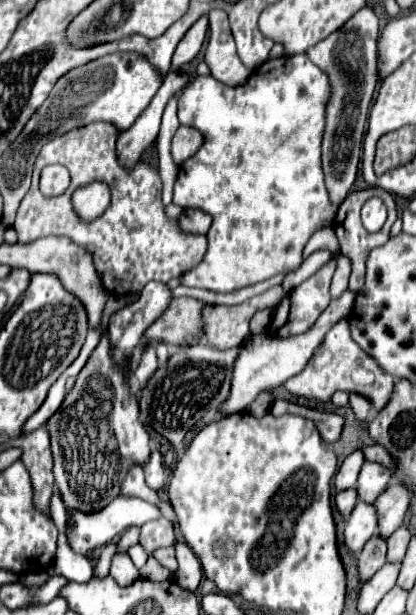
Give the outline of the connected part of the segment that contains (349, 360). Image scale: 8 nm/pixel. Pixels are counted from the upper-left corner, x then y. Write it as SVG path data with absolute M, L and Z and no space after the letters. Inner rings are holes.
M342 319L338 321L324 337L322 345L316 349L314 357L310 359L308 367L288 379L284 383L284 387L294 393L294 395L300 395L300 397L318 399L318 401L330 401L334 391L346 391L346 393L356 393L356 395L362 395L366 397L376 411L380 411L390 395L392 395L392 389L394 389L394 377L384 373L378 365L374 365L374 359L368 357L358 345L354 345L352 337L350 337L350 327L348 327L348 321Z

